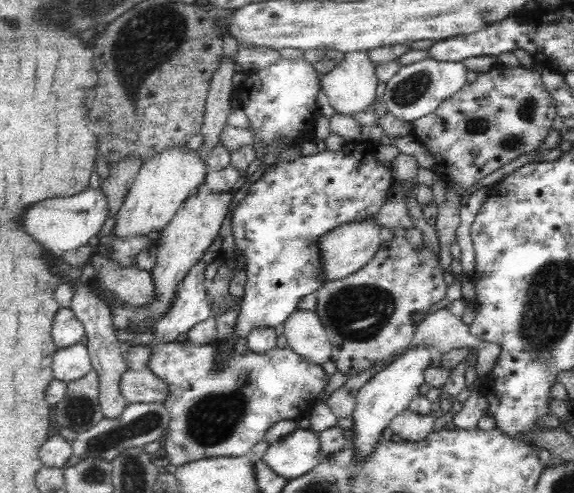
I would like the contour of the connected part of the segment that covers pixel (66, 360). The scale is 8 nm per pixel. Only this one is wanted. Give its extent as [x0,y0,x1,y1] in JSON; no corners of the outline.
[52,342,93,383]

